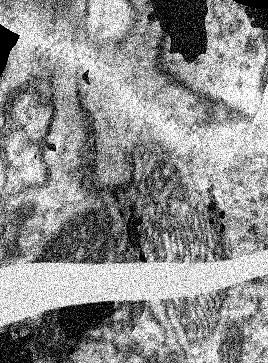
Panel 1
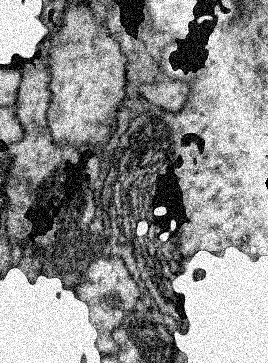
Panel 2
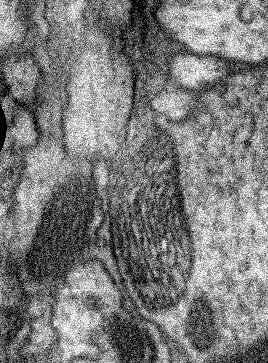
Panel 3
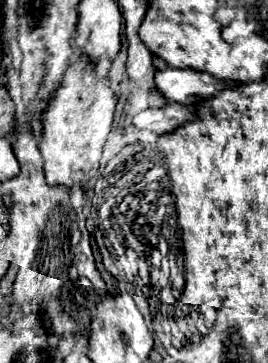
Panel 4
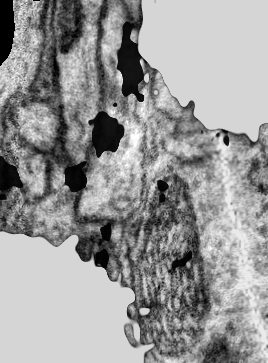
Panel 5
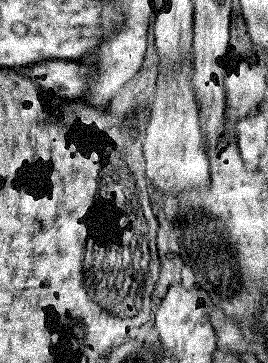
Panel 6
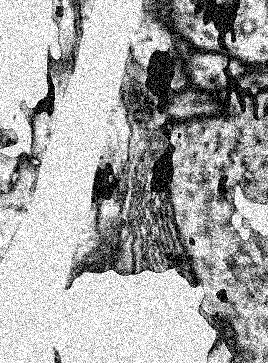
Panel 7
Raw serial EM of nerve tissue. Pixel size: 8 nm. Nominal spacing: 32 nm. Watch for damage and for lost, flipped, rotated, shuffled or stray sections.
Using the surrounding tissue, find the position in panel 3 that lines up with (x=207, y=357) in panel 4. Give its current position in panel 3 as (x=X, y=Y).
(x=176, y=325)

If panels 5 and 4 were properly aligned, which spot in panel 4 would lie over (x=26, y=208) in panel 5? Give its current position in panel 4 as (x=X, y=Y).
(x=2, y=189)

